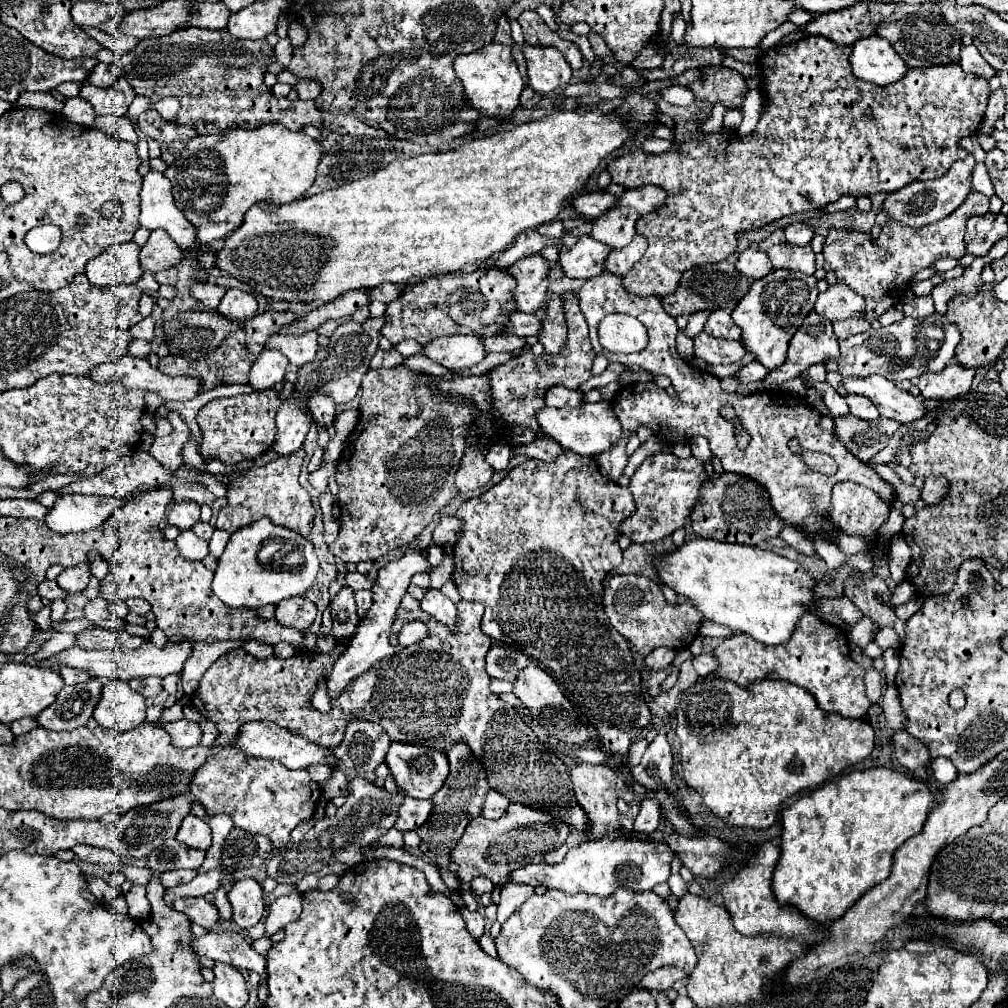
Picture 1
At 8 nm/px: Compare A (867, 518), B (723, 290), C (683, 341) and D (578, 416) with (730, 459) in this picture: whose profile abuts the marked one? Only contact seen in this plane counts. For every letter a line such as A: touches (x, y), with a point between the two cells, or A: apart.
A: touches (852, 482)
B: touches (664, 309)
C: touches (678, 351)
D: touches (621, 432)

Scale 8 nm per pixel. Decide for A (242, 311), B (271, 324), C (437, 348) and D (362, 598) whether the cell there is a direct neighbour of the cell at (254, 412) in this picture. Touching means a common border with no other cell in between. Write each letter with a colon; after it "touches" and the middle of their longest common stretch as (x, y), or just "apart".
A: apart
B: apart
C: apart
D: apart

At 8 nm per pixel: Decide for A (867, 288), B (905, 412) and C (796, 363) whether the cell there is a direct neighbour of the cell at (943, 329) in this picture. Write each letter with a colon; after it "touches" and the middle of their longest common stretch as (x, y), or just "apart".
A: touches (850, 336)
B: touches (873, 374)
C: touches (838, 355)

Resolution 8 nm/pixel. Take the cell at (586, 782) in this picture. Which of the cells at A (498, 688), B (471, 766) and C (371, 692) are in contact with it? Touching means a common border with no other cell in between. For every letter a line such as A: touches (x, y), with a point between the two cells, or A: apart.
A: apart
B: apart
C: touches (579, 804)

